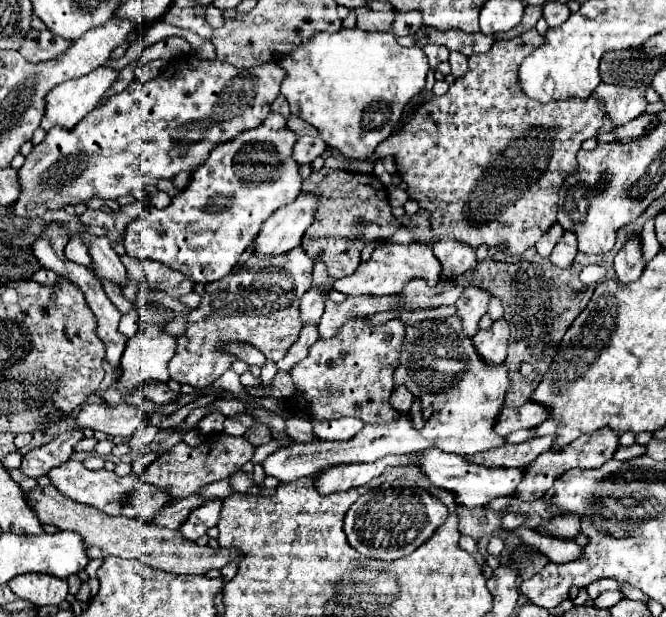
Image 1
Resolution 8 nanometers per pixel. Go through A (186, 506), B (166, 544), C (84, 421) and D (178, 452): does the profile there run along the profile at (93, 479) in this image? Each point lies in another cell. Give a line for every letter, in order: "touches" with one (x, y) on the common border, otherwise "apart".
A: touches (156, 513)
B: touches (91, 505)
C: apart
D: touches (156, 486)

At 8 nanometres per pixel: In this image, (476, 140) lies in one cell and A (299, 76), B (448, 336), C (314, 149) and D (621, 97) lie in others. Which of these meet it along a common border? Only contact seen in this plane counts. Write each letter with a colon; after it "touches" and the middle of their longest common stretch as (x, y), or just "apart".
A: touches (387, 137)
B: apart
C: apart
D: touches (599, 103)

